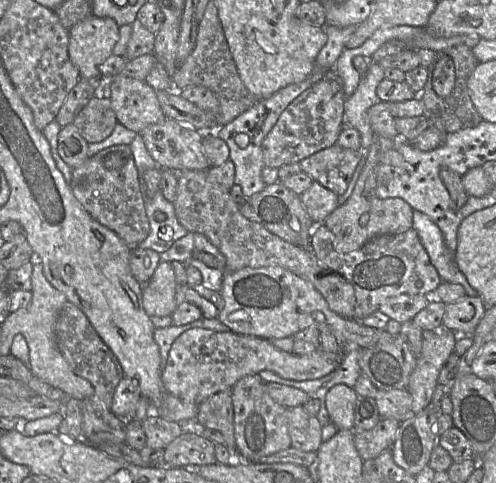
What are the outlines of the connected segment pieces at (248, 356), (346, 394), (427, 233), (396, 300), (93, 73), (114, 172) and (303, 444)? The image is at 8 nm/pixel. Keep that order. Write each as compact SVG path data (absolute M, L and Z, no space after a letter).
M191 328L173 342L161 376L164 392L184 402L199 405L218 392L230 390L241 378L257 375L264 370L272 371L287 380L306 381L331 374L340 363L340 356L319 349L301 356L282 351L263 338L233 331Z
M343 384L331 387L325 395L325 408L338 430L354 431L354 408L358 395Z
M413 211L412 228L417 232L442 281L460 284L464 288L466 296L478 296L459 270L454 253L448 249L440 228L427 215L419 211Z
M402 294L385 299L378 311L402 324L412 320L428 304L428 296Z
M90 15L69 29L68 54L81 78L101 77L99 66L112 55L119 25L108 17Z
M114 145L100 150L83 164L72 168L71 190L93 219L115 232L135 250L150 232L140 172L129 145Z
M302 406L286 408L291 447L303 452L317 452L323 443L322 425Z

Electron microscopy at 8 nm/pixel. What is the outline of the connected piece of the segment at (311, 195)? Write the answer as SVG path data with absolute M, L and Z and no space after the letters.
M318 182L300 195L310 219L320 225L339 206L338 195Z

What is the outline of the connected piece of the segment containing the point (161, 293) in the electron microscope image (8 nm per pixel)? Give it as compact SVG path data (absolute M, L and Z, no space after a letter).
M161 261L142 287L142 303L148 316L171 316L177 307L177 283L170 262Z

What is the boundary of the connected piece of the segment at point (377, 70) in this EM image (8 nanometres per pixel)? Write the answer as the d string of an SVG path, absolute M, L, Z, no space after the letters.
M372 63L355 91L346 98L344 105L344 126L359 131L361 136L361 153L373 141L373 131L370 127L367 111L379 101L376 88L385 79L384 70L378 63Z

